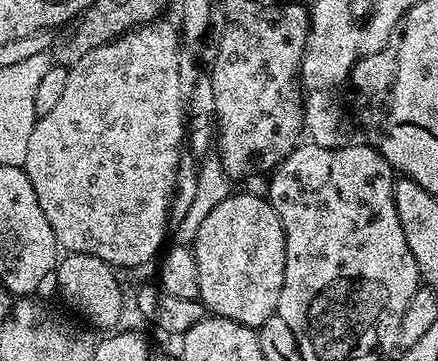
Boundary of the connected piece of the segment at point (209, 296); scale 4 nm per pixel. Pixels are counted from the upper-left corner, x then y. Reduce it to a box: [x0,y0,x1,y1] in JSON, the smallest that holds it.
[191,193,285,329]

